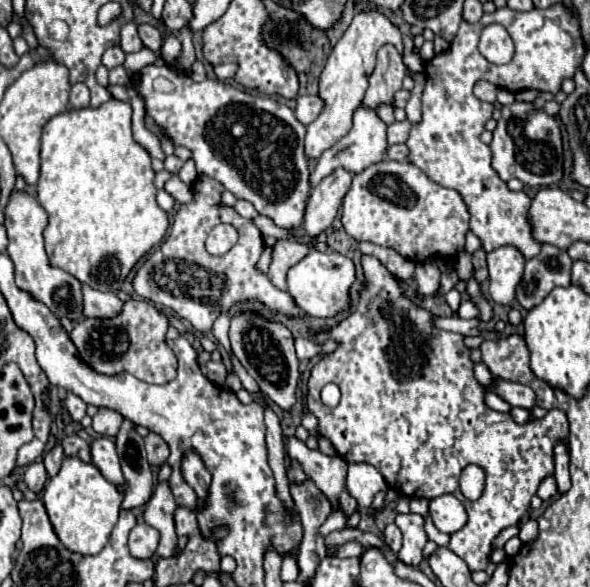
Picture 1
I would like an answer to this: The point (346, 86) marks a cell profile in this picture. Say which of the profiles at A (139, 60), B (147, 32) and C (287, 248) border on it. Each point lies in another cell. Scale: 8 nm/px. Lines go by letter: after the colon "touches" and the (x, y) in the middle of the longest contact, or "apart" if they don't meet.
A: apart
B: apart
C: apart

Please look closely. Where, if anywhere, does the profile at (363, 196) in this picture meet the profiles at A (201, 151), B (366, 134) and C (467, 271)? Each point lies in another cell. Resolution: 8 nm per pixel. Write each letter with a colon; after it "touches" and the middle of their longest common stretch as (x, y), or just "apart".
A: apart
B: touches (364, 169)
C: touches (457, 253)

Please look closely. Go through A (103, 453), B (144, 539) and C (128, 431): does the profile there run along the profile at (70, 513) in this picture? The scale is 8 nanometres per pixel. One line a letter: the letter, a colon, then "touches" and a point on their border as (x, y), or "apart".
A: touches (106, 477)
B: apart
C: touches (123, 499)

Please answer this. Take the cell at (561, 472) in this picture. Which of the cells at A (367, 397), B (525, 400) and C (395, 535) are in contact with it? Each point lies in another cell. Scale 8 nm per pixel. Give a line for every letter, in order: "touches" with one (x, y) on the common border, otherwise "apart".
A: touches (554, 455)
B: apart
C: apart

